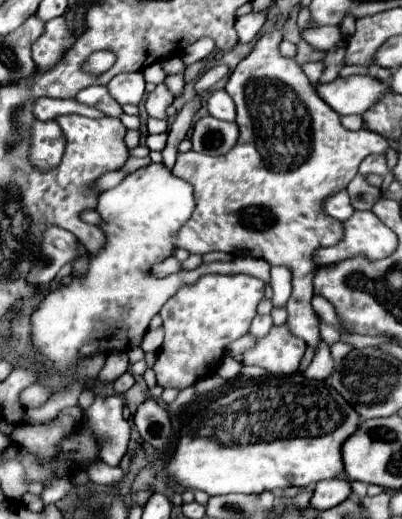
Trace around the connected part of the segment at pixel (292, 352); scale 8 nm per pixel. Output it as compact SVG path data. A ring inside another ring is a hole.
M286 325L272 327L270 333L256 341L256 347L244 353L244 365L258 365L272 375L292 375L300 367L306 343L296 339Z

